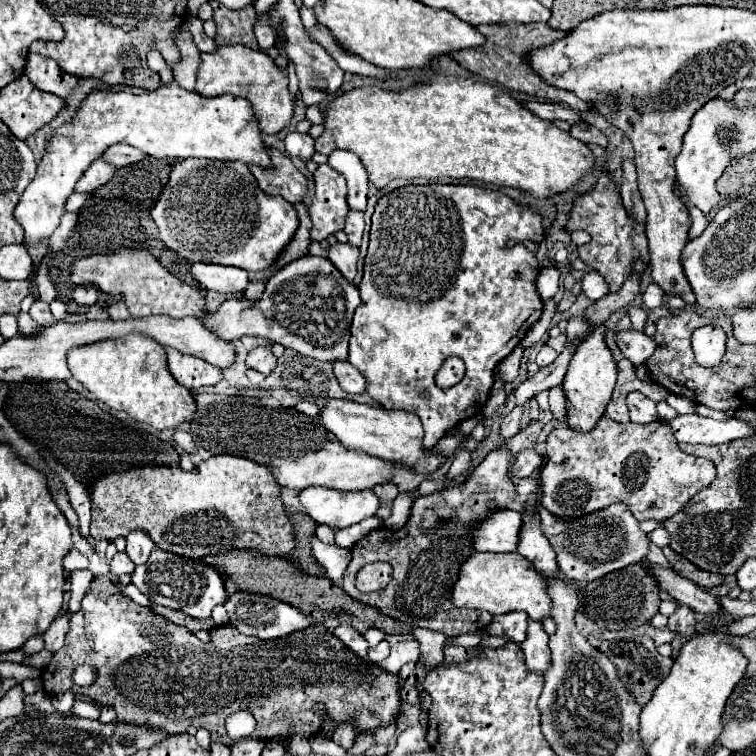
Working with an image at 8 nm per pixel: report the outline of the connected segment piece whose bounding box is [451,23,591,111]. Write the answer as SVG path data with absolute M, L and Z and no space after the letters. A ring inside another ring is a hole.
M507 23L507 25L477 25L479 33L483 33L487 37L485 45L481 49L463 49L459 53L451 53L451 57L467 71L477 73L481 77L485 77L487 81L499 83L507 89L513 91L521 91L539 99L549 99L553 103L567 103L571 109L581 109L587 111L591 109L585 101L579 101L573 93L563 91L563 89L553 89L551 85L547 85L541 77L537 77L535 73L531 73L531 69L523 63L525 55L529 53L529 49L539 49L545 47L553 41L559 41L563 37L563 31L555 31L551 29L547 23Z

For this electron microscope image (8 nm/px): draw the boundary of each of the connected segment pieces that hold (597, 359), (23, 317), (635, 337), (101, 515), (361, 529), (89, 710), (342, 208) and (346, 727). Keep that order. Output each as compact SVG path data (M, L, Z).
M595 327L591 337L577 347L569 363L569 369L565 373L565 379L561 383L561 389L565 391L565 397L567 397L567 417L565 417L567 427L579 433L587 433L595 429L597 421L603 417L605 407L611 401L615 379L617 379L617 365L603 341L603 329Z
M20 312L17 315L17 321L19 321L19 331L25 333L25 335L31 335L31 333L39 331L39 325L35 325L35 321L29 317L29 313Z
M617 331L617 347L621 349L623 357L629 359L633 365L643 365L645 359L653 355L657 349L655 341L647 337L643 331Z
M213 455L207 461L203 461L201 465L197 465L193 471L181 471L179 467L135 467L129 471L119 471L119 473L103 473L103 477L95 477L93 485L89 487L89 497L91 497L91 537L95 541L113 541L115 537L125 537L131 531L145 531L151 541L155 543L155 547L181 555L181 557L209 557L209 555L219 555L219 553L227 553L227 551L235 551L235 549L253 549L259 551L263 555L275 555L275 557L287 557L289 551L295 545L293 533L291 533L291 521L287 519L285 511L283 511L283 501L281 501L281 493L279 493L279 483L273 479L271 471L265 469L263 465L257 465L245 457L235 457L235 455Z
M369 517L365 519L363 523L357 523L353 527L347 527L347 529L339 529L335 533L335 545L337 547L347 547L351 549L363 535L369 535L373 529L377 529L381 525L381 521L377 517Z
M79 701L73 713L81 715L81 717L87 717L87 719L99 719L99 709L89 701Z
M319 165L313 173L315 177L315 197L309 207L309 215L313 221L311 241L325 241L345 227L345 217L349 213L347 207L347 181L345 177L331 169L331 165Z
M353 719L341 723L335 733L333 733L333 741L337 745L341 745L343 749L349 749L355 745L355 739L357 739L357 733L355 733L355 725L353 725Z

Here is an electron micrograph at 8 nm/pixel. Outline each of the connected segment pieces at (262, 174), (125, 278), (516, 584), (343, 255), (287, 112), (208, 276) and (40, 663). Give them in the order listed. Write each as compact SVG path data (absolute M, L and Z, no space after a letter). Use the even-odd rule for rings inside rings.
M267 147L267 153L271 159L271 167L263 169L257 165L249 165L259 187L269 195L281 195L293 205L301 203L307 193L307 179L295 169L291 159L275 147Z
M119 249L119 253L93 253L79 257L71 263L71 281L75 285L95 285L111 295L123 295L129 313L137 319L149 315L167 315L173 319L187 315L203 317L209 313L205 301L207 293L181 281L147 249Z
M471 553L471 557L459 569L451 601L455 607L485 609L491 615L525 611L535 621L543 621L551 611L547 583L519 553Z
M337 243L329 247L329 261L341 271L341 275L347 281L353 281L357 273L357 257L359 257L359 249L351 247L349 243Z
M245 45L217 47L213 53L201 53L195 91L203 97L231 93L247 99L253 105L261 133L279 133L293 117L293 99L287 89L287 77L275 67L273 59L263 51L253 51Z
M193 263L191 275L199 285L209 291L219 291L229 297L237 297L245 291L249 283L249 273L239 267L227 265L209 265L209 263Z
M49 651L35 653L35 655L27 657L27 659L23 661L23 665L33 665L33 667L37 667L37 669L41 669L41 667L47 667L47 663L51 661L51 655L53 655L53 653L49 653Z

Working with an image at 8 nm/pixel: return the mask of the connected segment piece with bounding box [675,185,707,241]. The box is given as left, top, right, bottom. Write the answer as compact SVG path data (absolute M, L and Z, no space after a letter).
M675 185L675 193L677 193L677 197L685 203L685 207L689 207L691 227L689 227L689 233L687 233L687 241L691 241L691 239L695 239L695 237L699 237L699 235L703 233L703 229L707 227L707 217L705 217L703 211L699 211L695 205L691 205L689 201L685 201L685 197L683 197L683 193L679 193L679 187L677 187L677 185Z

